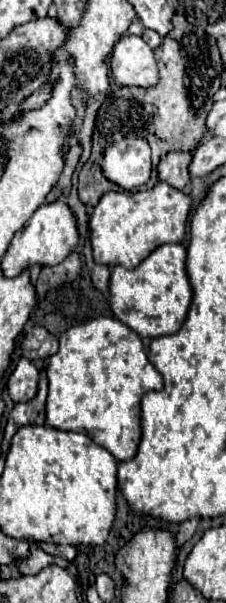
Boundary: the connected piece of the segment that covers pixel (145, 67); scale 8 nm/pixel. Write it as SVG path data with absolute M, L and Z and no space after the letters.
M121 36L113 46L109 70L121 86L155 86L159 80L153 50L141 36Z

